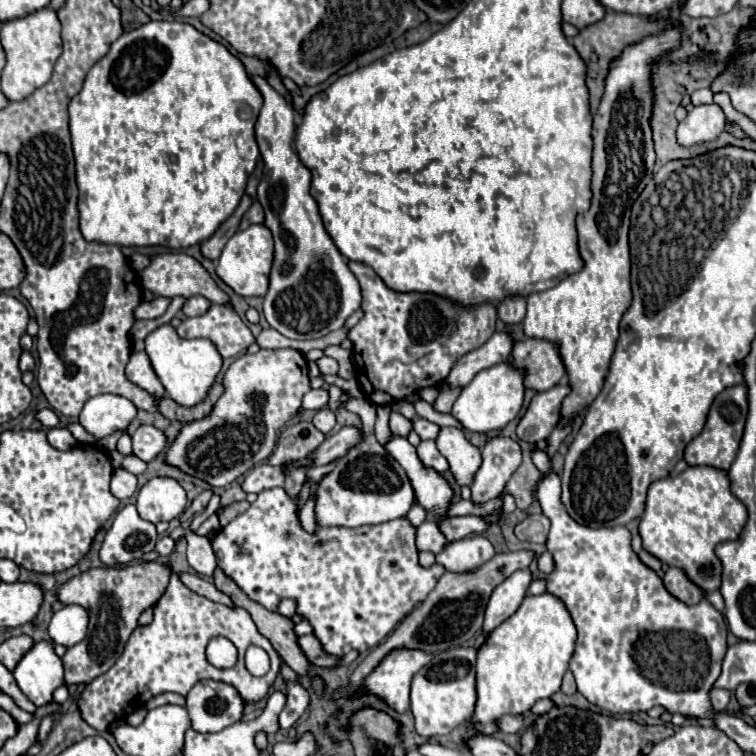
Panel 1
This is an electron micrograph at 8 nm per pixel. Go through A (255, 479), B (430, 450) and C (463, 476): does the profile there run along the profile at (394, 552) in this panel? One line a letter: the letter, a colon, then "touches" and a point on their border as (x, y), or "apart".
A: touches (270, 487)
B: apart
C: apart

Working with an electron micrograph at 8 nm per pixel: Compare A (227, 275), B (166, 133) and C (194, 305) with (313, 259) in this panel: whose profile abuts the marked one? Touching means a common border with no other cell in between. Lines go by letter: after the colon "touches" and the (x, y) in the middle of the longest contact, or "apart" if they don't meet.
A: touches (272, 257)
B: touches (257, 116)
C: apart

